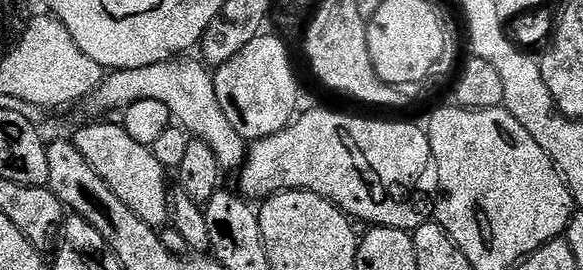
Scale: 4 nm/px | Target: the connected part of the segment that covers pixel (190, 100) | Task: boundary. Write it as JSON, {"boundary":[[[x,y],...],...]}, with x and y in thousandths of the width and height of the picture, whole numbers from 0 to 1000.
{"boundary":[[[317,211],[273,230],[245,256],[189,267],[148,370],[149,411],[160,426],[156,433],[177,433],[182,430],[177,426],[182,411],[204,419],[235,374],[271,374],[276,389],[288,393],[295,437],[326,504],[340,526],[358,537],[386,633],[412,630],[424,589],[427,556],[424,522],[407,493],[407,478],[400,474],[381,415],[364,267],[346,230],[336,226],[324,226]]]}

